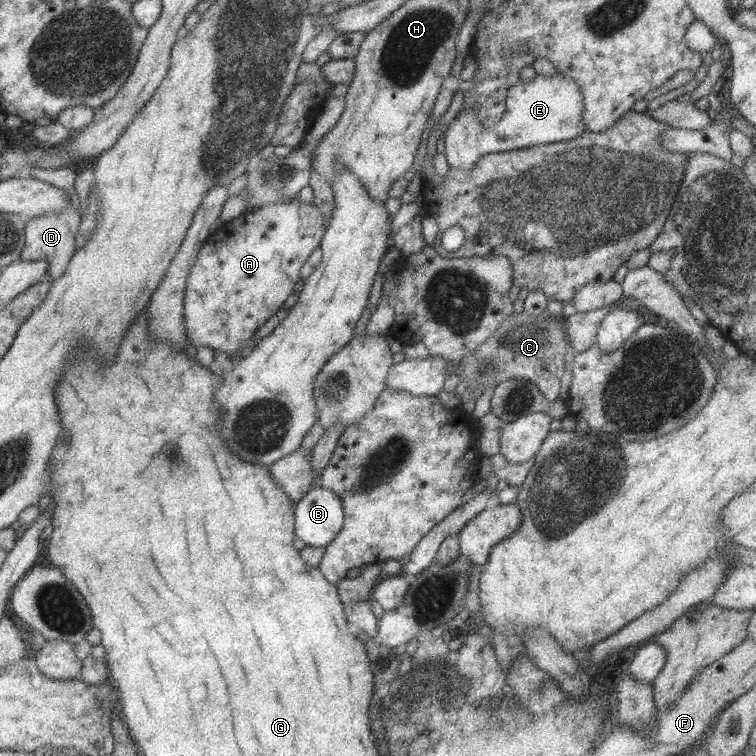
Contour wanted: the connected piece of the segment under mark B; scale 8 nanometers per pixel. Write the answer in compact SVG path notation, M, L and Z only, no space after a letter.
M320 486L311 487L296 502L293 511L294 535L306 546L324 548L343 526L340 498Z

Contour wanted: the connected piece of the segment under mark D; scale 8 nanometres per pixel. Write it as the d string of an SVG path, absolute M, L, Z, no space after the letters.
M68 200L63 210L25 220L24 248L20 253L19 260L49 261L47 262L47 280L55 281L65 271L71 256L77 251L74 236L80 223L80 215Z

